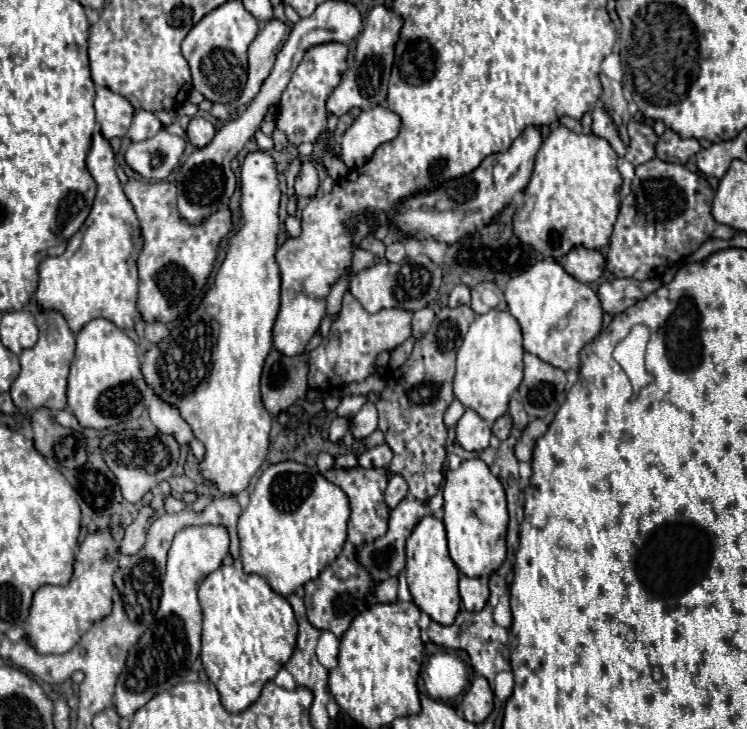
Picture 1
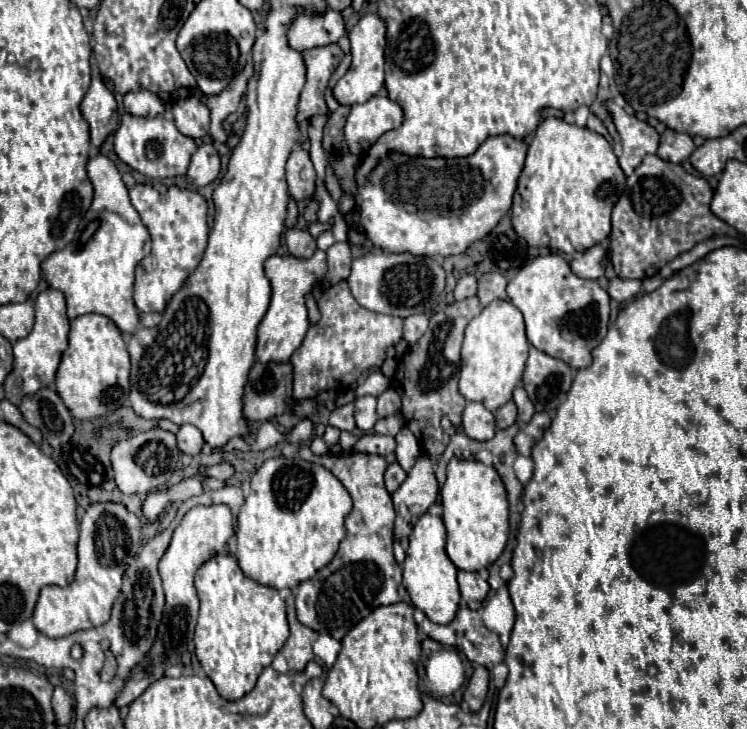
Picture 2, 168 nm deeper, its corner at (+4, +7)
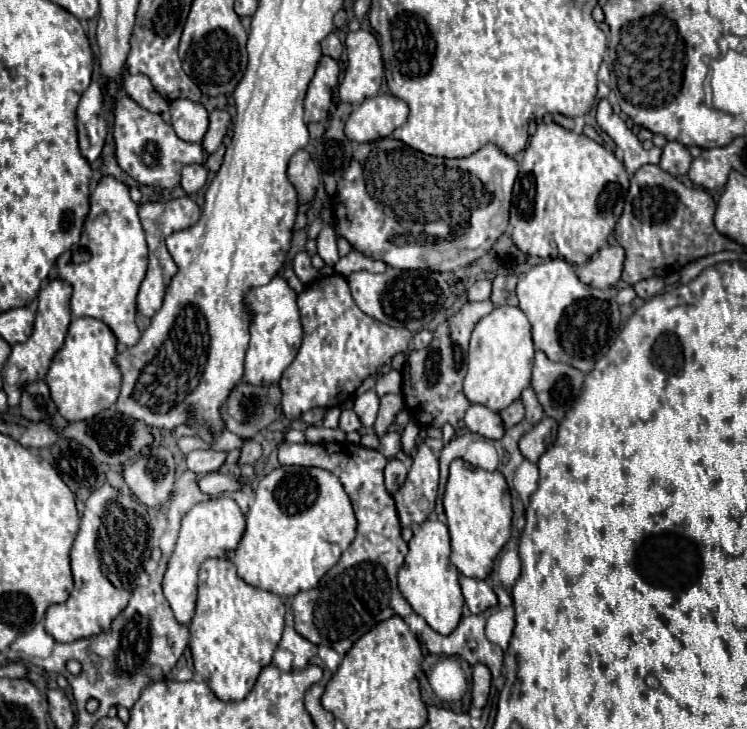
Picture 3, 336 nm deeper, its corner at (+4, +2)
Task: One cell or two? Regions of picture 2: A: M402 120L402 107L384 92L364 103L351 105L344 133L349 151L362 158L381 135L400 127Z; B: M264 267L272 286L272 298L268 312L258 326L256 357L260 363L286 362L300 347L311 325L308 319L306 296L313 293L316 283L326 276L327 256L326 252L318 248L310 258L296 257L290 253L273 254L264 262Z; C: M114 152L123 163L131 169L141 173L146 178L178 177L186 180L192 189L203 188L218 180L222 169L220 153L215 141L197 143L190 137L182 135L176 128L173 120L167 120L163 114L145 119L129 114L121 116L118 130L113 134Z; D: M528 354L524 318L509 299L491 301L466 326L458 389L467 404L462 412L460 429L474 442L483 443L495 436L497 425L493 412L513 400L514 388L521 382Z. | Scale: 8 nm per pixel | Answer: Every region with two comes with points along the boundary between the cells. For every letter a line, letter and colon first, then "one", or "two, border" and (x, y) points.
A: one
B: one
C: two, border (198, 143), (196, 150), (189, 159), (183, 177)
D: two, border (467, 402), (481, 402), (492, 412)

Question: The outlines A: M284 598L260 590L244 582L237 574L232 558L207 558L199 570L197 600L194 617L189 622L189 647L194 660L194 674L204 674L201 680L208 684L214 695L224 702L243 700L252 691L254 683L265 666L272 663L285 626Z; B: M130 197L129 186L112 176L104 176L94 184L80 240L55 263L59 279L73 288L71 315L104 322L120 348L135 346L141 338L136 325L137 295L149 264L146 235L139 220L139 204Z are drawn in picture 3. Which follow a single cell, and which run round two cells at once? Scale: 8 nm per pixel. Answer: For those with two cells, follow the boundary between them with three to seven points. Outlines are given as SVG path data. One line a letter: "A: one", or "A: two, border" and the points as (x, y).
A: one
B: one

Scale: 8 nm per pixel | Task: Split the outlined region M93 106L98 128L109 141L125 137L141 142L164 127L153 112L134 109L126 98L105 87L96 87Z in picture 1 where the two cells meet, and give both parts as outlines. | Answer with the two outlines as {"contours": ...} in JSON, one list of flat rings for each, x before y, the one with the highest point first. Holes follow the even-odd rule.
{"contours":[[[96,87,94,111,96,123,106,140,127,137,134,116,134,106,120,94]],[[135,109,126,139,132,142,147,140,147,138,152,138,153,134,157,134,162,127,164,127,162,122,160,122,153,112]]]}

